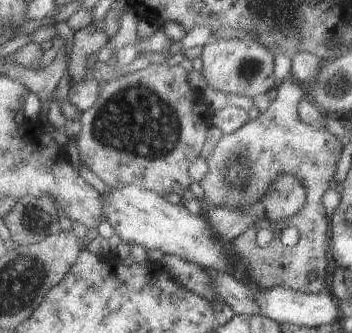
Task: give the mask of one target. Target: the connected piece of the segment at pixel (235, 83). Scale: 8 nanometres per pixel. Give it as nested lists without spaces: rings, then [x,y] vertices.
[[[241,35],[230,40],[212,41],[202,55],[203,74],[209,85],[225,94],[259,97],[279,86],[276,77],[276,54],[257,40]]]

